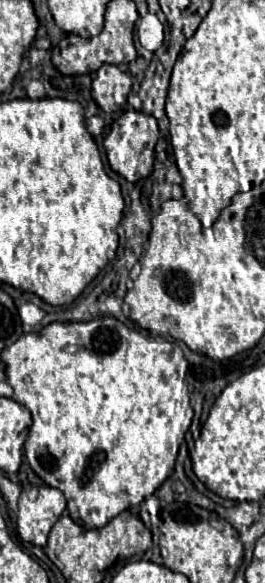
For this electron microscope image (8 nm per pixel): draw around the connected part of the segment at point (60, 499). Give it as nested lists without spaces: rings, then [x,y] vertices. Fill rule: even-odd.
[[[42,485],[34,491],[34,495],[30,495],[30,489],[24,489],[18,501],[16,521],[16,529],[22,541],[44,547],[52,525],[58,521],[64,509],[66,499],[58,489]]]

